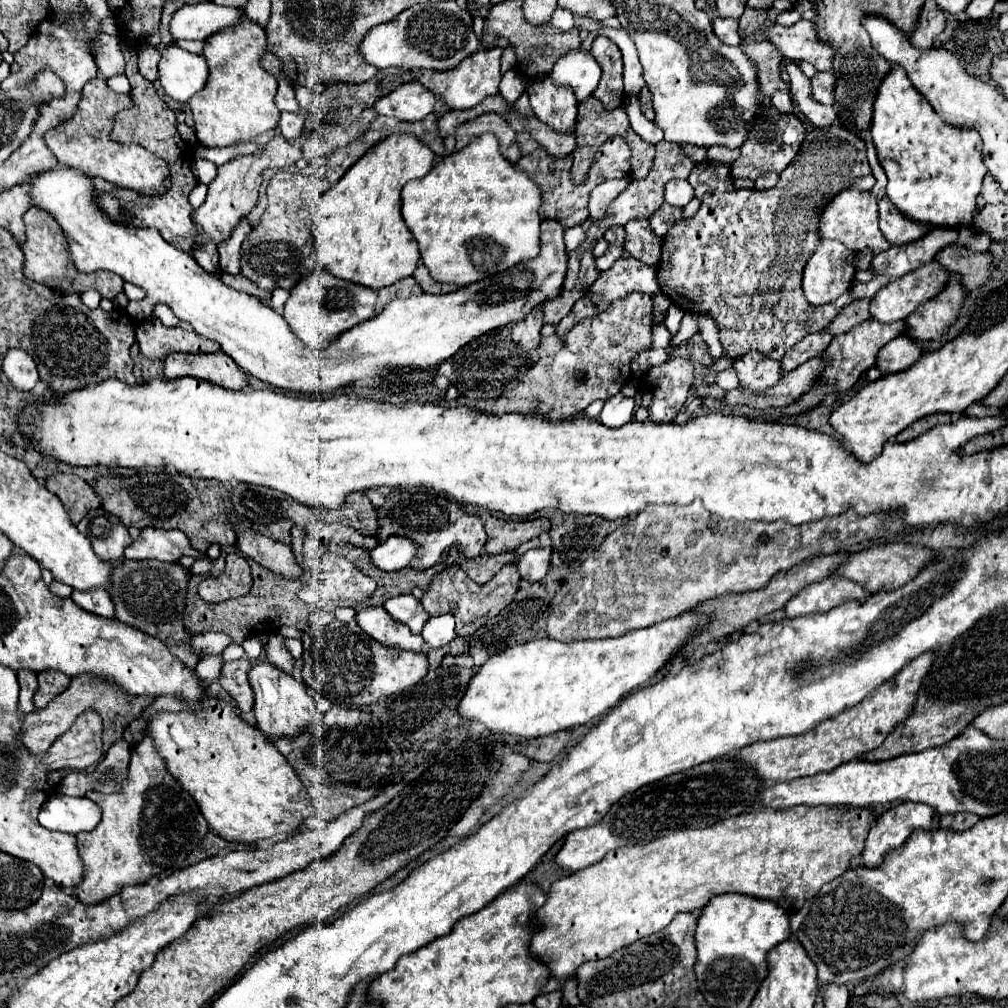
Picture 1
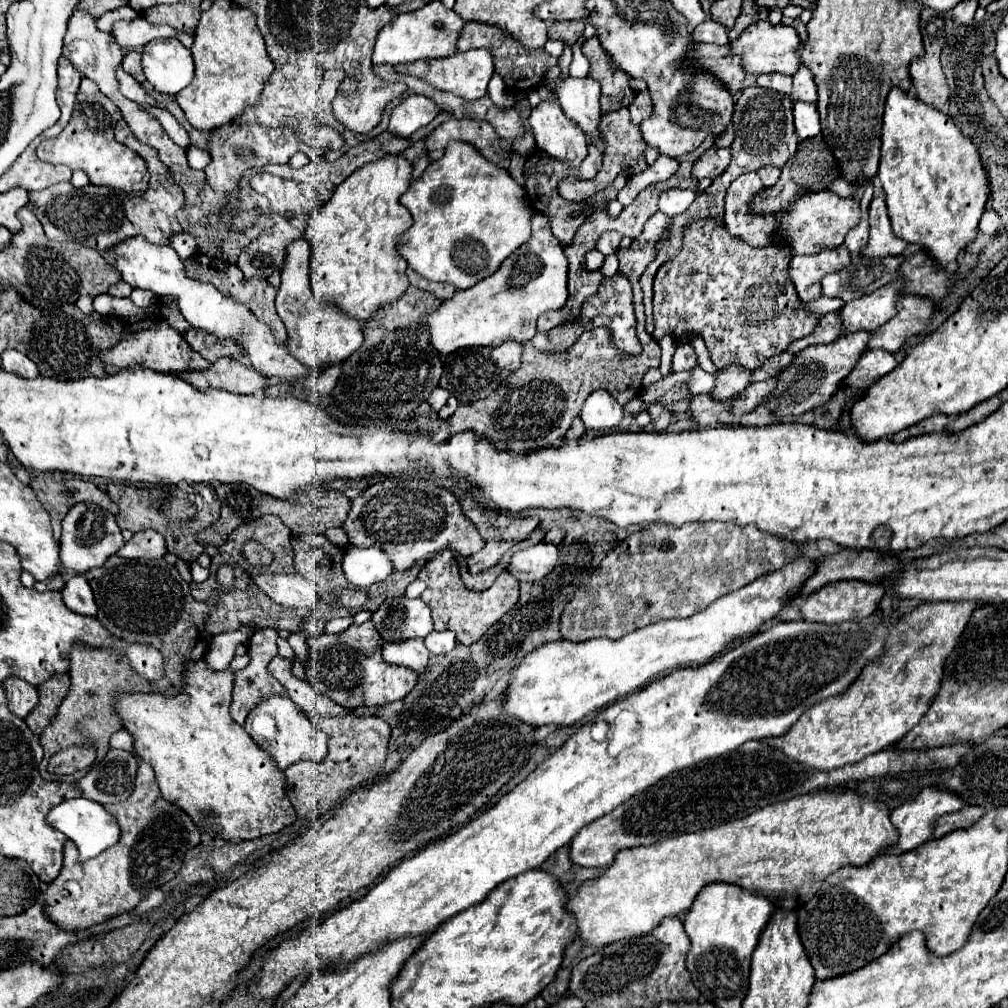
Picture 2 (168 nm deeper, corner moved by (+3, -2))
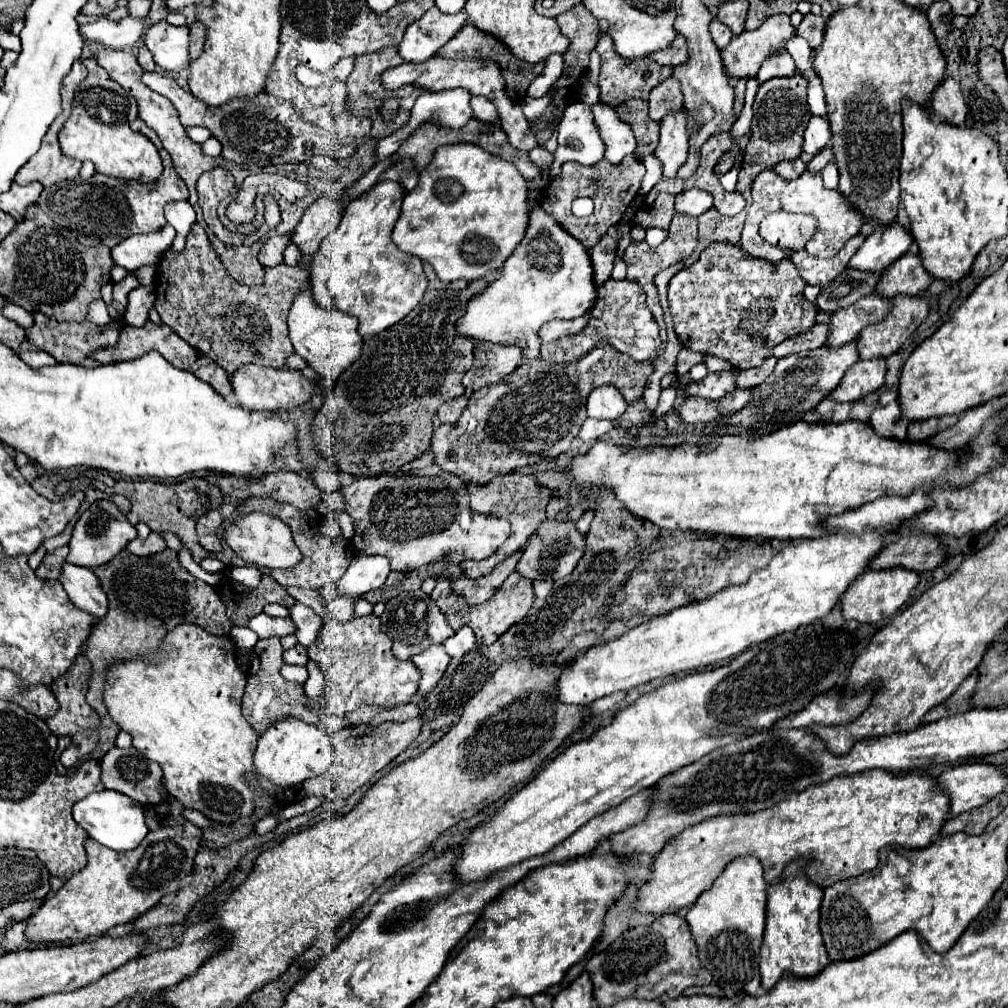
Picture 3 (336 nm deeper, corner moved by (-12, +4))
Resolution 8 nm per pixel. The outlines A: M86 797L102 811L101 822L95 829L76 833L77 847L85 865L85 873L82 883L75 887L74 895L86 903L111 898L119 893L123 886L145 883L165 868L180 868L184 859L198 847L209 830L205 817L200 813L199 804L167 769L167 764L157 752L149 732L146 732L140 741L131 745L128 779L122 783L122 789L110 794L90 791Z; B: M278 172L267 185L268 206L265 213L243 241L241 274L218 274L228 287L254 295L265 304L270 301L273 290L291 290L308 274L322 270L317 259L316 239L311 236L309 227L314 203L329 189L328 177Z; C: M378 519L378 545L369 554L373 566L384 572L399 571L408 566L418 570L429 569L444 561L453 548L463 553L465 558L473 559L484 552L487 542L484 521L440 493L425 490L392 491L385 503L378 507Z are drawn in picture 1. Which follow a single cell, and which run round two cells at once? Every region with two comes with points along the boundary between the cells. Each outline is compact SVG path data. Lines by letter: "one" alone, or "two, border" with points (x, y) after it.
A: one
B: two, border (241, 273), (257, 286), (271, 293)
C: two, border (378, 543), (392, 535), (402, 535), (413, 540), (418, 548), (410, 565)

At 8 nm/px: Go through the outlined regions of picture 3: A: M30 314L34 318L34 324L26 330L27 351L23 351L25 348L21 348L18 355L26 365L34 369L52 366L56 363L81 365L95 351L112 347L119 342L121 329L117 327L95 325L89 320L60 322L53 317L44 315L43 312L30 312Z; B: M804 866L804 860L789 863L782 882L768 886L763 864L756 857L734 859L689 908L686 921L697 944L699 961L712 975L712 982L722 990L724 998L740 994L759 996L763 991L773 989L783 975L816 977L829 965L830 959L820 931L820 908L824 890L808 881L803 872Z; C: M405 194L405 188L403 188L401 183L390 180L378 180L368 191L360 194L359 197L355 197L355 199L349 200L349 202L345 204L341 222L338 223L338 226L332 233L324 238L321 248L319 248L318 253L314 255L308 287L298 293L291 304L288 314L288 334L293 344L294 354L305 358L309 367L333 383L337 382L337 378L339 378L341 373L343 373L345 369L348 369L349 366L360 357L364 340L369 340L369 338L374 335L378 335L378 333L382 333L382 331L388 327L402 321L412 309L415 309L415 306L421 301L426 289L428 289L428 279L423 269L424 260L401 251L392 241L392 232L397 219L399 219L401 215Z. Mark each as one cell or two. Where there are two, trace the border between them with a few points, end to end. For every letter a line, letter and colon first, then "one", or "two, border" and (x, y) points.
A: two, border (28, 347), (45, 350), (57, 362)
B: two, border (768, 886), (764, 931), (759, 948), (758, 961), (760, 986), (763, 990)
C: two, border (310, 283), (312, 297), (319, 304), (347, 312), (357, 320), (358, 333), (363, 340)

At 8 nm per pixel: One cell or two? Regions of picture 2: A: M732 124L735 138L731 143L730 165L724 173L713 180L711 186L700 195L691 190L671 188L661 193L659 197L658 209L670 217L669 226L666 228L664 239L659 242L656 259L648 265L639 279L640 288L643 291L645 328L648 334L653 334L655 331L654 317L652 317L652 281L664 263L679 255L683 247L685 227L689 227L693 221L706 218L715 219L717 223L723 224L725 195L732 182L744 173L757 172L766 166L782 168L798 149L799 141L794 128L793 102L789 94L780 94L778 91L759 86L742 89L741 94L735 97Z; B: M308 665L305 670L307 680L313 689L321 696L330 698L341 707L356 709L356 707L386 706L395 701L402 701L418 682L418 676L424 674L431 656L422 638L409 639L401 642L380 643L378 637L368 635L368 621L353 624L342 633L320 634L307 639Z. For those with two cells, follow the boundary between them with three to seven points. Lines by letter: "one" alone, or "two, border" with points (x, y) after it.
A: two, border (697, 194), (682, 213), (675, 214), (670, 218)
B: two, border (383, 643), (381, 645), (381, 654), (390, 664), (407, 666), (417, 676)

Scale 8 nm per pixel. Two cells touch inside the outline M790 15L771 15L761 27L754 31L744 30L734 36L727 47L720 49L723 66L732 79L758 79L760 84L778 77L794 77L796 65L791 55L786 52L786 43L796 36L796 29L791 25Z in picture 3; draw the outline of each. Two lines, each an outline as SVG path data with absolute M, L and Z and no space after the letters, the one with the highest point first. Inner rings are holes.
M785 14L771 15L761 27L754 31L742 31L731 39L727 47L720 49L723 66L732 79L743 78L748 80L756 78L757 72L759 72L759 68L765 60L776 56L778 52L786 52L787 41L796 36L796 29L791 25L789 16Z
M778 52L776 56L772 56L763 62L759 72L757 72L756 79L760 84L770 81L778 77L794 77L796 73L796 65L788 52Z

